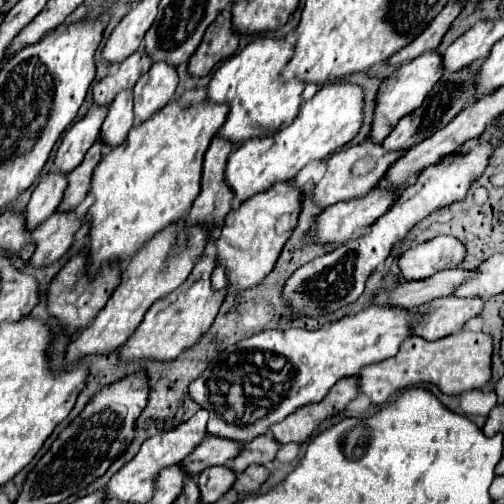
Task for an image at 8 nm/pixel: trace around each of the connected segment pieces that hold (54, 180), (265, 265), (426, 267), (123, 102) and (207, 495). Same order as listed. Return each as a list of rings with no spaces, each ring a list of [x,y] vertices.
[[[56,171],[56,173],[40,177],[40,183],[32,191],[30,203],[24,211],[26,233],[34,231],[44,219],[48,219],[56,211],[56,207],[62,201],[64,189],[66,189],[66,175]]]
[[[292,183],[272,185],[272,189],[248,199],[226,217],[222,233],[216,239],[216,269],[212,271],[214,291],[242,293],[256,287],[274,269],[286,239],[296,227],[300,215],[300,197],[302,191]]]
[[[440,235],[418,247],[412,247],[400,257],[400,273],[404,279],[424,279],[448,267],[462,265],[466,247],[456,237]]]
[[[132,91],[120,93],[116,101],[108,107],[108,115],[104,119],[104,125],[100,129],[100,141],[106,149],[114,149],[122,145],[128,137],[128,131],[134,125],[134,113],[132,113]]]
[[[216,465],[216,467],[204,469],[204,473],[198,475],[202,503],[216,503],[222,493],[228,493],[234,481],[236,481],[236,473],[230,467]]]

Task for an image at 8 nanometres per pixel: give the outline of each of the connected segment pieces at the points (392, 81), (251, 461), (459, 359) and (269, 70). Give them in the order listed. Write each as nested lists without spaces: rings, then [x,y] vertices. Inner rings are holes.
[[[436,51],[432,53],[424,53],[418,59],[412,59],[404,65],[400,65],[390,77],[386,77],[378,89],[376,95],[376,107],[374,107],[374,117],[372,117],[372,129],[368,139],[372,139],[374,143],[382,143],[384,137],[396,127],[396,123],[412,113],[416,107],[422,105],[424,97],[428,95],[428,91],[438,83],[440,79],[440,55]]]
[[[266,433],[264,437],[256,437],[248,445],[244,445],[242,453],[232,461],[232,469],[236,473],[242,473],[248,465],[266,465],[274,461],[278,449],[280,449],[280,443],[276,443],[272,433]]]
[[[460,331],[436,341],[426,341],[424,337],[412,335],[408,341],[404,341],[396,357],[368,365],[360,371],[360,391],[368,395],[372,403],[382,405],[398,391],[416,383],[434,383],[446,395],[482,389],[492,379],[492,351],[494,339],[484,331]]]
[[[254,39],[216,69],[208,83],[208,101],[224,103],[230,107],[228,117],[218,131],[218,137],[230,141],[232,145],[240,145],[248,139],[268,137],[292,123],[302,105],[300,93],[304,89],[304,83],[298,79],[280,83],[280,71],[290,61],[290,57],[290,43],[276,39]]]

